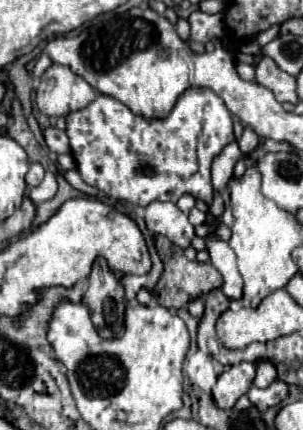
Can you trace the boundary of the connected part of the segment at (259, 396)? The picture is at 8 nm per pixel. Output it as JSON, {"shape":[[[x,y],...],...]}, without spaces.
{"shape":[[[275,380],[271,386],[267,388],[257,388],[251,386],[247,392],[247,398],[251,400],[253,406],[257,406],[261,412],[265,412],[271,406],[281,404],[287,398],[287,384],[281,380]]]}

